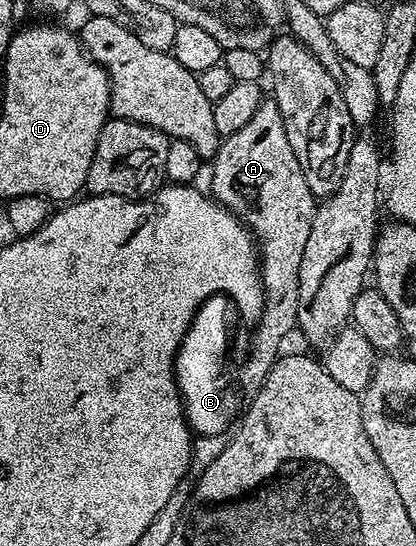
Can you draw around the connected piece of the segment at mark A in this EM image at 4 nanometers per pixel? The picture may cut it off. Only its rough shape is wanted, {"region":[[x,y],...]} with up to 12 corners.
{"region":[[274,99],[210,162],[257,242],[263,313],[239,369],[261,391],[296,332],[317,199]]}

